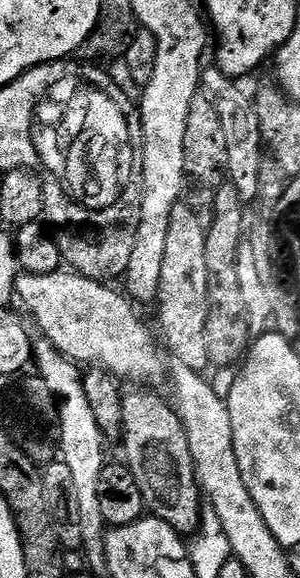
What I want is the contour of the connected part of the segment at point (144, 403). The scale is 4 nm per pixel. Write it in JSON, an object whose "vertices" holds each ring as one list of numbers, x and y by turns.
{"vertices":[[130,387,122,396,122,426,120,438,126,444,124,464,132,471,136,479,136,487,140,487,140,495,144,495,147,510,153,516,164,519,177,533,194,535,202,524,204,498,198,488,198,480,194,474,194,460,188,447,188,435,184,431,184,423,178,418,173,404,156,393,149,393,146,387]]}

